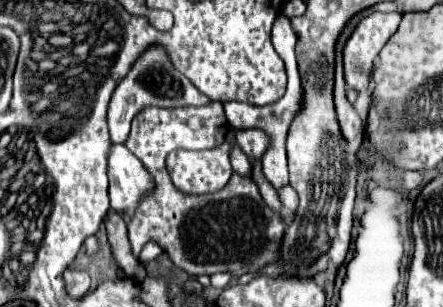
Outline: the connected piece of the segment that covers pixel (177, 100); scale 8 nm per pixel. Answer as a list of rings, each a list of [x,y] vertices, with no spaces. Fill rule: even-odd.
[[[151,45],[147,47],[139,59],[133,63],[129,73],[119,81],[111,103],[109,103],[109,135],[113,143],[125,143],[131,119],[143,111],[145,107],[185,107],[185,105],[195,105],[195,87],[193,83],[177,71],[177,67],[171,65],[169,53],[165,51],[163,45]]]

